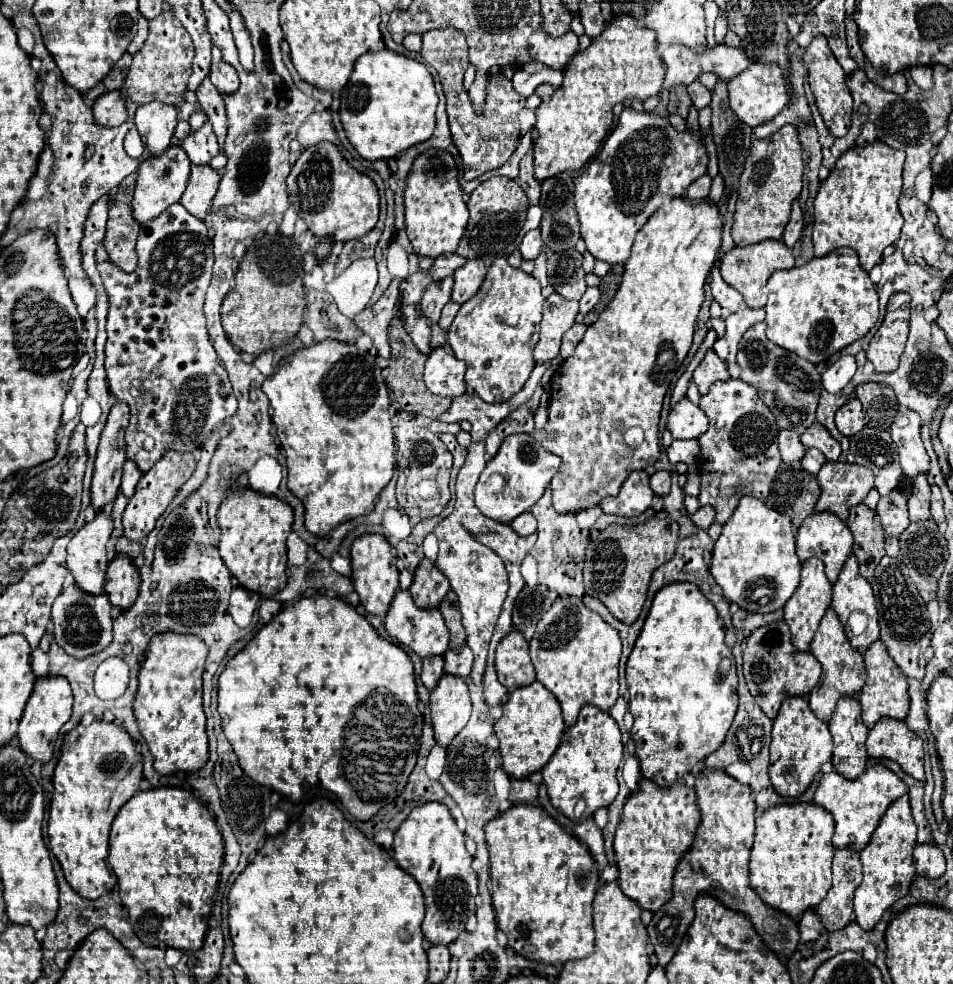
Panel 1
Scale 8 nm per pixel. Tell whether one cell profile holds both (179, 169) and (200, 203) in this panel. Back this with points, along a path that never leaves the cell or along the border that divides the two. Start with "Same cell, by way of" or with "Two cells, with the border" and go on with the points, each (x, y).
Two cells, with the border (179, 203), (182, 193), (186, 188), (190, 176), (190, 169), (193, 162)

